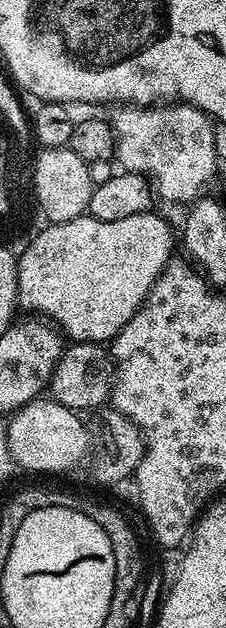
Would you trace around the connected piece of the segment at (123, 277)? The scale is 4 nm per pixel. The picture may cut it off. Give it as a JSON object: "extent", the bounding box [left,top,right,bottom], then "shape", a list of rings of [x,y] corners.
{"extent":[16,209,174,345],"shape":[[[149,209],[134,213],[134,217],[118,217],[118,221],[98,221],[85,213],[77,219],[44,225],[29,241],[28,248],[18,255],[16,298],[19,306],[53,319],[73,343],[104,345],[115,339],[126,321],[130,321],[130,317],[134,317],[136,310],[143,305],[154,281],[174,255],[172,227],[154,212]]]}

